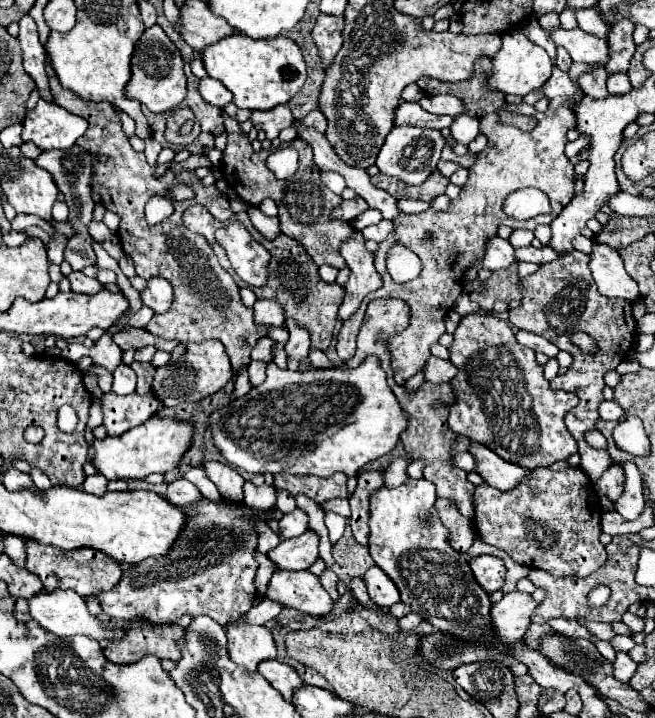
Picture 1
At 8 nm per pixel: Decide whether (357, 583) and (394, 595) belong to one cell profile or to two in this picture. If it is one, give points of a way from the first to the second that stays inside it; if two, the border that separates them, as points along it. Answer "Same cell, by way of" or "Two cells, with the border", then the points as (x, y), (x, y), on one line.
Two cells, with the border (363, 578), (370, 600), (376, 606), (379, 606), (379, 609)

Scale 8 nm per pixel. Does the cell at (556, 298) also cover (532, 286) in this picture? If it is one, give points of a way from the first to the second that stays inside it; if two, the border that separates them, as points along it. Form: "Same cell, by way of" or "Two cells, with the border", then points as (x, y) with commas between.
Same cell, by way of (541, 297)

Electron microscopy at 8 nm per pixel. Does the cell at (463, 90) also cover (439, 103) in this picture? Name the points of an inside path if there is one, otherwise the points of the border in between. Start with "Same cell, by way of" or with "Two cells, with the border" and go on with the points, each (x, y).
Two cells, with the border (425, 95), (451, 94), (452, 96), (456, 96), (456, 98), (459, 98), (462, 101), (463, 113)

